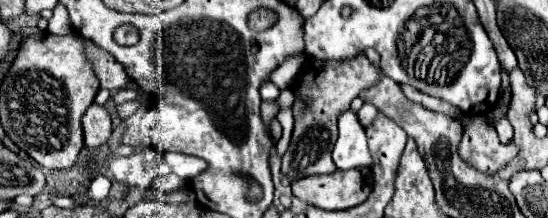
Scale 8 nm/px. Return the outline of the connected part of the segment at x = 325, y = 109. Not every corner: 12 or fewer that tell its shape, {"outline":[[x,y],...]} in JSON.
{"outline":[[364,53],[306,63],[282,173],[332,173],[338,117],[378,81]]}

